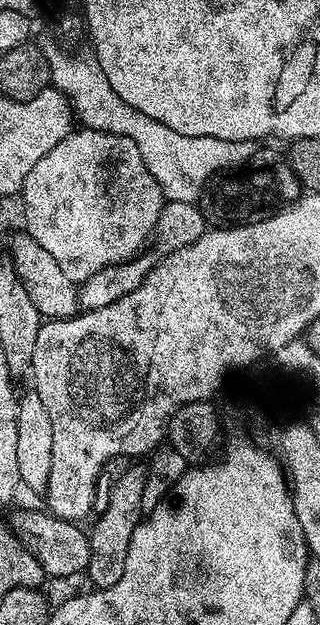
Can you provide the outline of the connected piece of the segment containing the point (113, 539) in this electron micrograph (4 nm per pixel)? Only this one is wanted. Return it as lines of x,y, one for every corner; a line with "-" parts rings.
136,462
128,467
126,474
118,478
114,490
110,490
110,498
99,509
100,517
96,525
88,532
90,542
90,562
86,573
92,579
93,589
109,588
122,578
122,570
126,570
126,554
130,554
130,538
134,538
134,530
139,526
145,512
142,508
142,494
146,485
148,469
143,463

